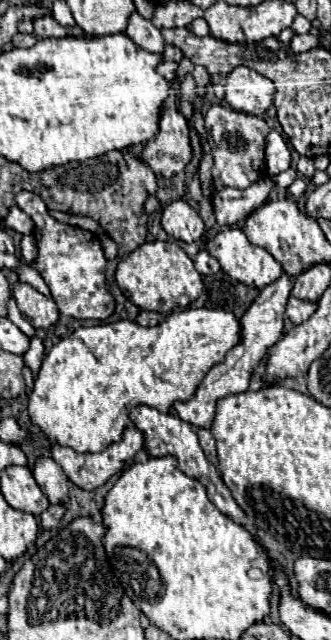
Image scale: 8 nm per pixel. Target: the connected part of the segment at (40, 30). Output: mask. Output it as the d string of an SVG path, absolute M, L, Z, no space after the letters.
M42 17L42 19L36 19L34 21L34 35L38 39L44 39L44 37L66 37L66 35L84 37L86 33L80 27L58 25L58 21L54 17Z

